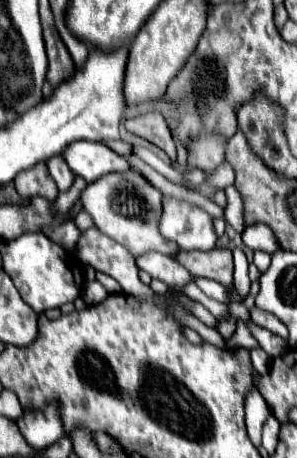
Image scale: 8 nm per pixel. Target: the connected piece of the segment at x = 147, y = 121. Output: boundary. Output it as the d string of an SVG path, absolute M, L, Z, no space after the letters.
M150 111L150 113L144 113L144 115L140 115L140 117L128 119L128 121L124 123L124 127L126 127L130 133L134 133L134 135L138 135L138 137L154 143L156 147L160 147L172 161L176 159L174 139L172 139L172 135L170 135L170 131L168 131L166 119L164 119L158 111Z

